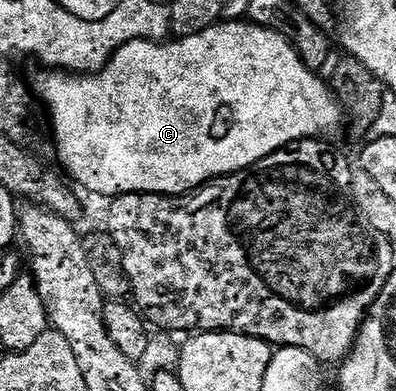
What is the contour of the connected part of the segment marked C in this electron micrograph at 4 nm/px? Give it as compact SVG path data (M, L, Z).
M221 20L219 23L211 25L206 31L198 31L189 37L169 40L167 43L159 41L131 41L126 43L111 59L105 63L104 68L99 73L89 73L87 75L73 75L63 71L52 71L40 81L40 97L44 100L44 105L48 108L48 117L52 120L52 133L56 136L56 157L60 160L60 165L81 185L84 189L89 189L92 193L97 193L100 197L108 197L107 199L115 199L121 197L124 193L165 193L168 197L177 195L187 195L217 179L223 179L231 174L240 173L244 169L248 169L251 165L258 164L262 159L266 159L271 153L277 153L279 149L287 149L296 144L298 141L307 141L309 139L319 138L320 133L328 133L331 129L336 129L340 125L340 113L342 115L342 106L334 96L331 88L320 78L319 72L313 71L310 67L306 67L306 63L302 63L302 59L298 55L298 51L288 42L280 33L275 33L264 27L249 23L247 20L228 21Z

